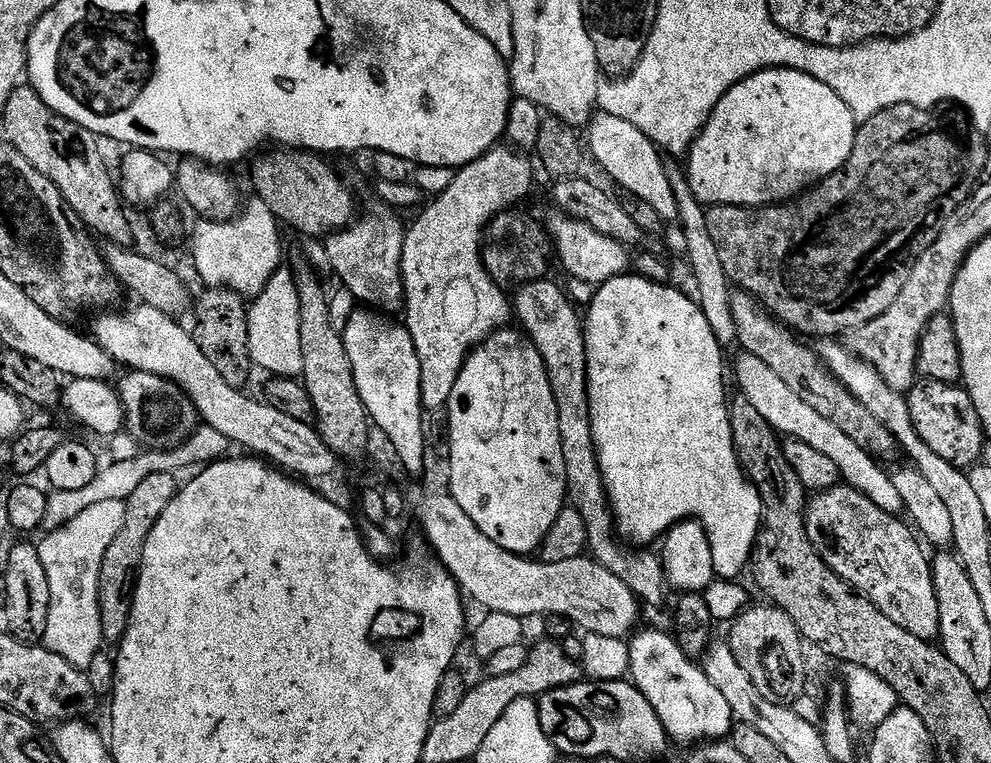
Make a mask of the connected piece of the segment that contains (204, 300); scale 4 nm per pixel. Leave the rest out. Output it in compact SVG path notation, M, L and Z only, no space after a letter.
M208 288L200 296L200 302L195 303L196 328L194 335L202 354L210 358L213 366L218 366L218 374L222 374L225 382L238 389L245 387L244 383L254 373L252 355L250 354L250 334L248 333L249 305L245 297L229 288Z

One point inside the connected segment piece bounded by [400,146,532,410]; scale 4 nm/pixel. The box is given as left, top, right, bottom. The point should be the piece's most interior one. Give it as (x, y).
(451, 303)

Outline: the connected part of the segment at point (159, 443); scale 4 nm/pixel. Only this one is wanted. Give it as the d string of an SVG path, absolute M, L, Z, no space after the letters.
M131 370L119 377L118 391L124 404L126 430L140 443L141 449L171 449L182 446L201 423L194 402L174 382L149 372Z

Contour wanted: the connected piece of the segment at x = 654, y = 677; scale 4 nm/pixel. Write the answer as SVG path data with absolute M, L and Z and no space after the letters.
M637 631L631 637L628 660L632 663L631 683L654 706L665 732L673 741L687 746L720 742L731 733L734 717L730 702L706 678L703 667L683 652L677 637L664 632Z

